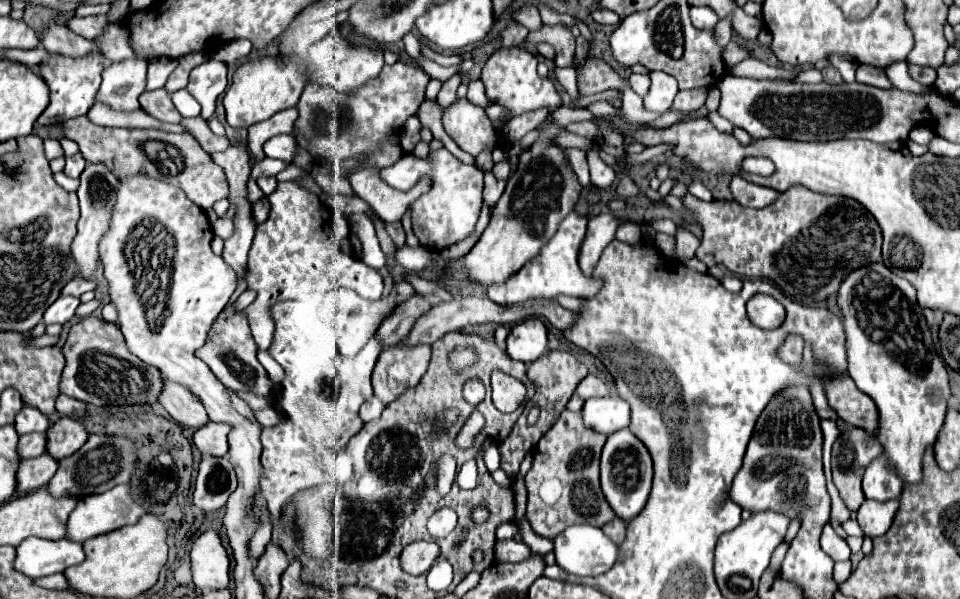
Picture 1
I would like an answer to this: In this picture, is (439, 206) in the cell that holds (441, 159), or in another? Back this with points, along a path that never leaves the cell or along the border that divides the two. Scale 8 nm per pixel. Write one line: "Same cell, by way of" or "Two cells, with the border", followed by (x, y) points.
Same cell, by way of (448, 183)

